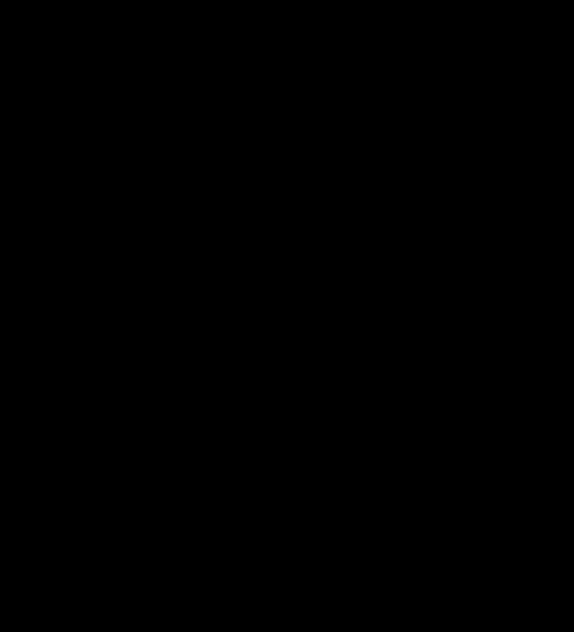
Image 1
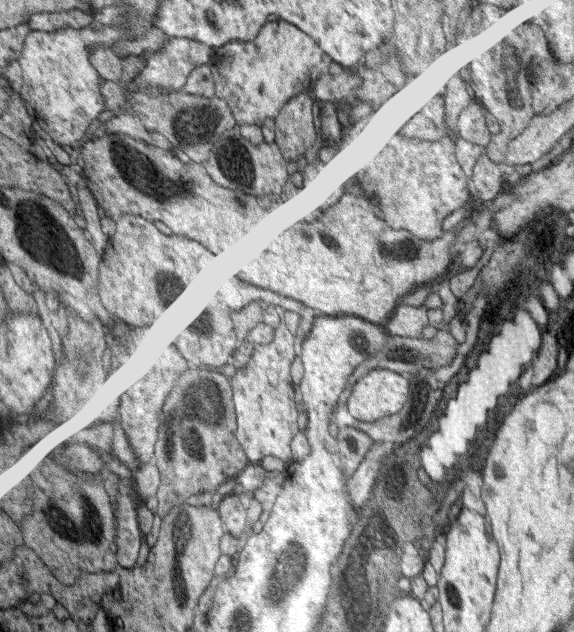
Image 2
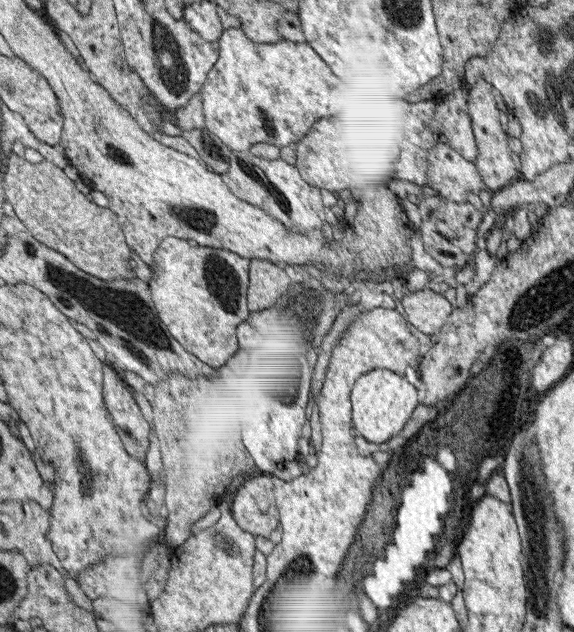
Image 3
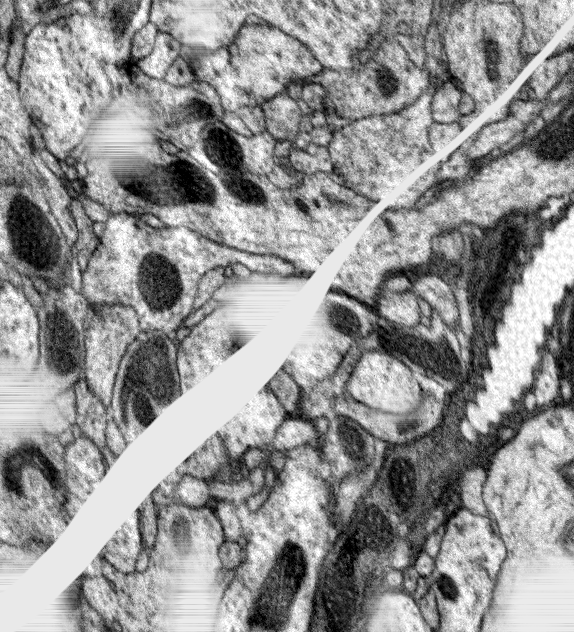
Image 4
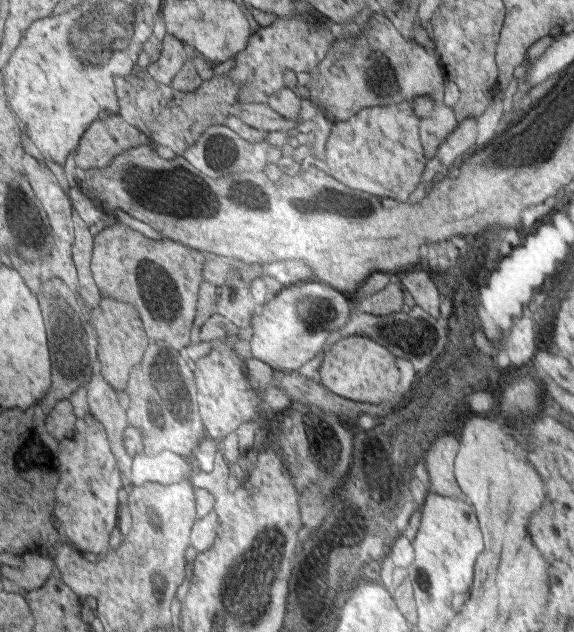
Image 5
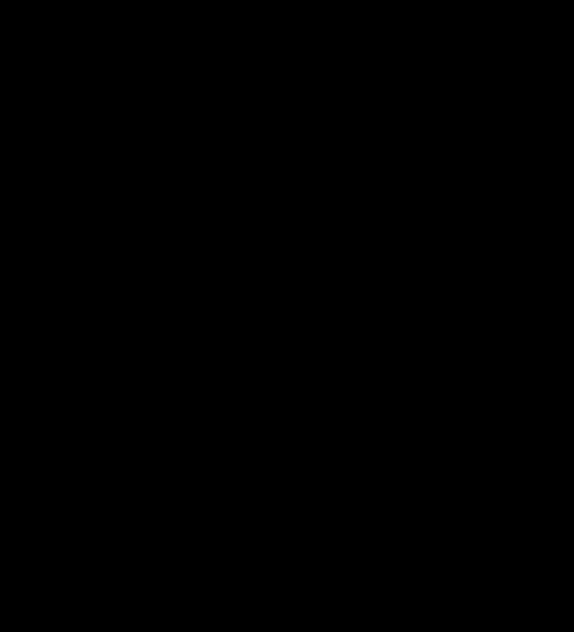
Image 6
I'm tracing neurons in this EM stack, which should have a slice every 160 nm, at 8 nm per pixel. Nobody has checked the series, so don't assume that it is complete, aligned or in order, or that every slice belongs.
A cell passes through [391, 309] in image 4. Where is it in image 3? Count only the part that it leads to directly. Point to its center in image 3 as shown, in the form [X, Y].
[427, 311]

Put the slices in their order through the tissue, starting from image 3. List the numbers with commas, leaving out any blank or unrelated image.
3, 2, 4, 5

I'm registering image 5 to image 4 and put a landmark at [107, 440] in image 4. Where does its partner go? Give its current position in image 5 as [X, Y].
[127, 453]

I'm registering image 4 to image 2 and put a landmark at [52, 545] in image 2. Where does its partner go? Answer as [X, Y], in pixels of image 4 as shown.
[20, 522]

